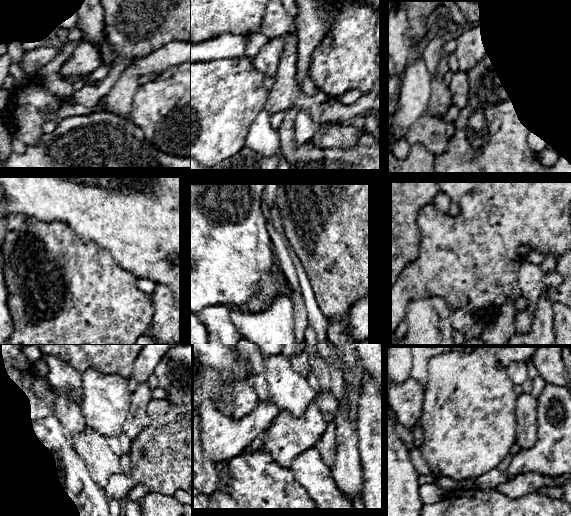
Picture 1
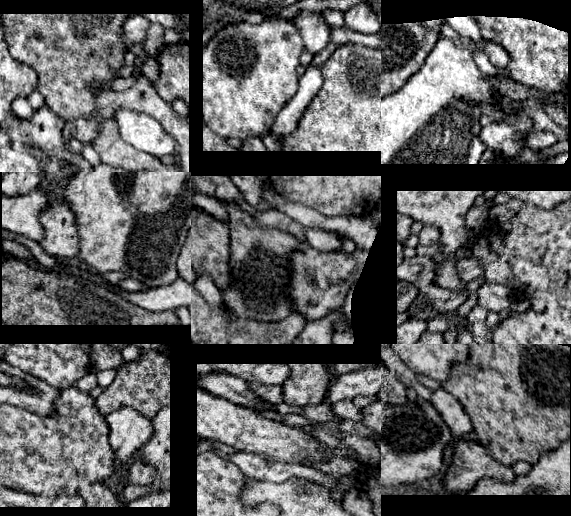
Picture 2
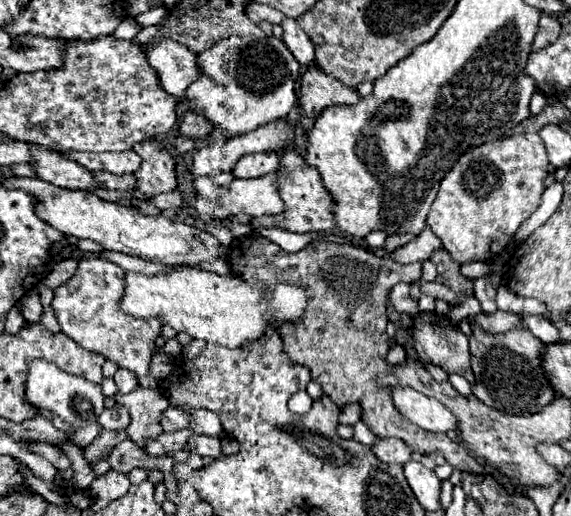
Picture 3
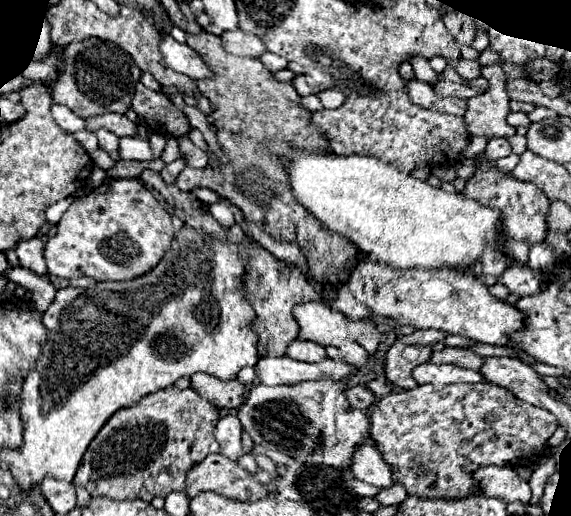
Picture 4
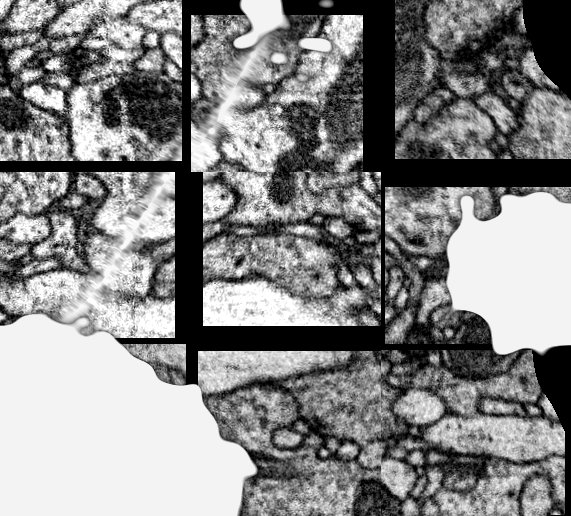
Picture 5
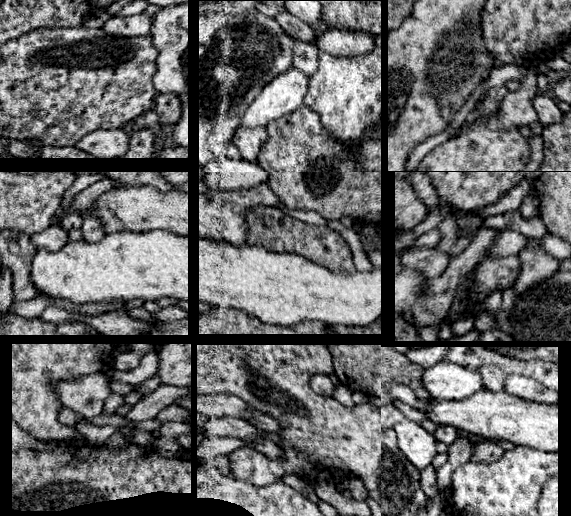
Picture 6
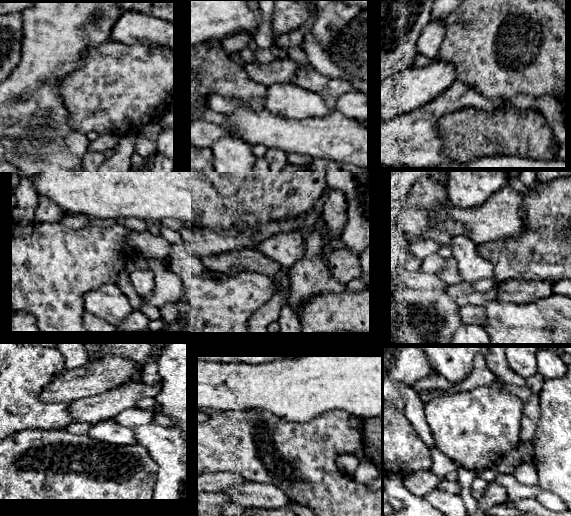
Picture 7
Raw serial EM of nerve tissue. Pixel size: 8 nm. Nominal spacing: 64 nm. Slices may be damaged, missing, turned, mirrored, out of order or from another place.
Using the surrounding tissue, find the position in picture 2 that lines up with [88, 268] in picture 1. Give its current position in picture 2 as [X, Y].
[551, 429]

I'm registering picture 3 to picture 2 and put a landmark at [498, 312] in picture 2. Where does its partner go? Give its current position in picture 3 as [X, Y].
[205, 456]

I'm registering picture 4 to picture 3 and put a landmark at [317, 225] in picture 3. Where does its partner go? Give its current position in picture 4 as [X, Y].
[273, 264]

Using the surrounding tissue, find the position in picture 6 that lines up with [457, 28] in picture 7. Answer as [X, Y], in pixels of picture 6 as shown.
[274, 140]

